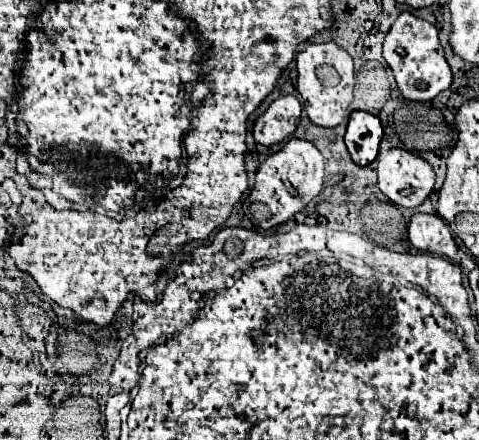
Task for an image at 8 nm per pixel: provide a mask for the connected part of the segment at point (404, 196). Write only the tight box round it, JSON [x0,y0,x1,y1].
[378,149,434,209]

